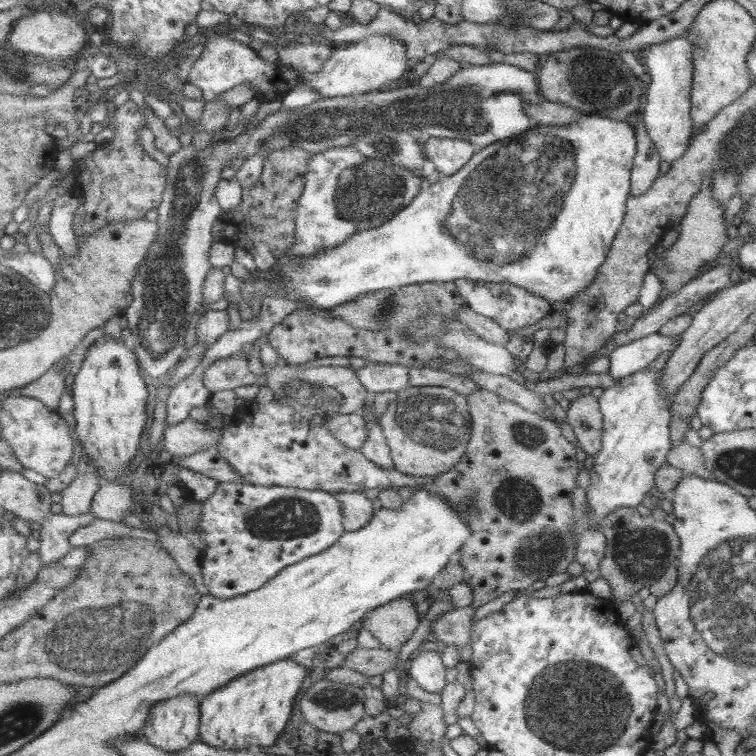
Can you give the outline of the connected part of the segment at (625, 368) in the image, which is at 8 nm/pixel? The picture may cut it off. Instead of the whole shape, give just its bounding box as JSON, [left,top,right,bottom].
[606,332,679,379]

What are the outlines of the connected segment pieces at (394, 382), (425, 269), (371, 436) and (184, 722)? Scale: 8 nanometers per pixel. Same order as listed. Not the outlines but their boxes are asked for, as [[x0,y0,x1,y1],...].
[[357,363,411,393],[281,113,636,310],[361,400,396,468],[144,694,200,751]]

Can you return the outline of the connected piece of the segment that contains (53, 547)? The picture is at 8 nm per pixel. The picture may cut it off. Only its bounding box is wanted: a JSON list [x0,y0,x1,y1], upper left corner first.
[39,513,96,568]

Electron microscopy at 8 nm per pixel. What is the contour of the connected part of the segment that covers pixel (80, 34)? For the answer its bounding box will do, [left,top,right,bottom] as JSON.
[8,9,87,64]

